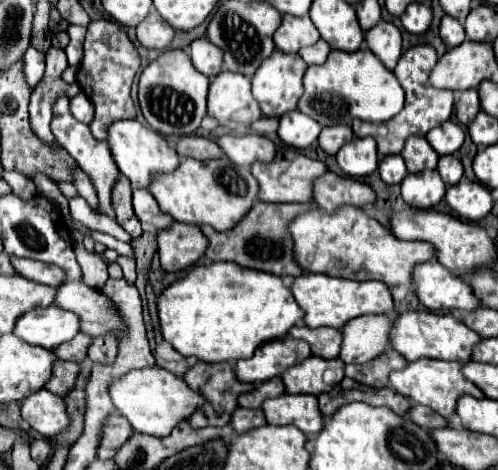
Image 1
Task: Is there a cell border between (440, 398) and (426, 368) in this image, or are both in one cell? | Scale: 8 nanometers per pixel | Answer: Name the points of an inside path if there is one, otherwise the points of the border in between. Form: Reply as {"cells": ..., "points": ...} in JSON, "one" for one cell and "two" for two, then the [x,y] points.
{"cells":"one","points":[[434,394]]}

